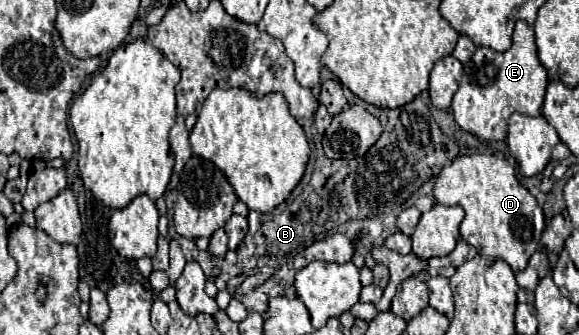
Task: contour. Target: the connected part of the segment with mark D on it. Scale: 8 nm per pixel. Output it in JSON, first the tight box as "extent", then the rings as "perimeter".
{"extent":[433,153,545,271],"perimeter":[[[475,153],[455,157],[445,165],[435,181],[433,197],[441,205],[461,205],[465,219],[461,221],[461,239],[477,247],[491,263],[503,259],[513,271],[523,271],[529,257],[539,249],[539,239],[545,227],[543,211],[537,199],[517,181],[515,169],[495,155]]]}

